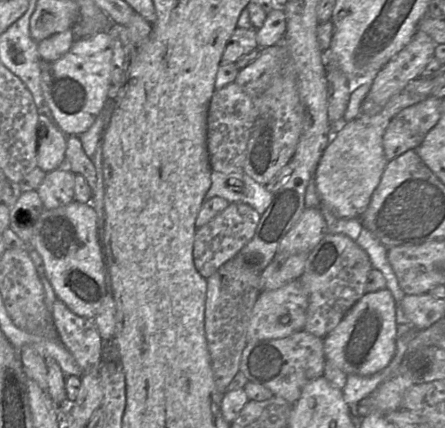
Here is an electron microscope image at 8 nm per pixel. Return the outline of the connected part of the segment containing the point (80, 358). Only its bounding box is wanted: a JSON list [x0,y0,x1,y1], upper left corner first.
[52,299,102,371]

